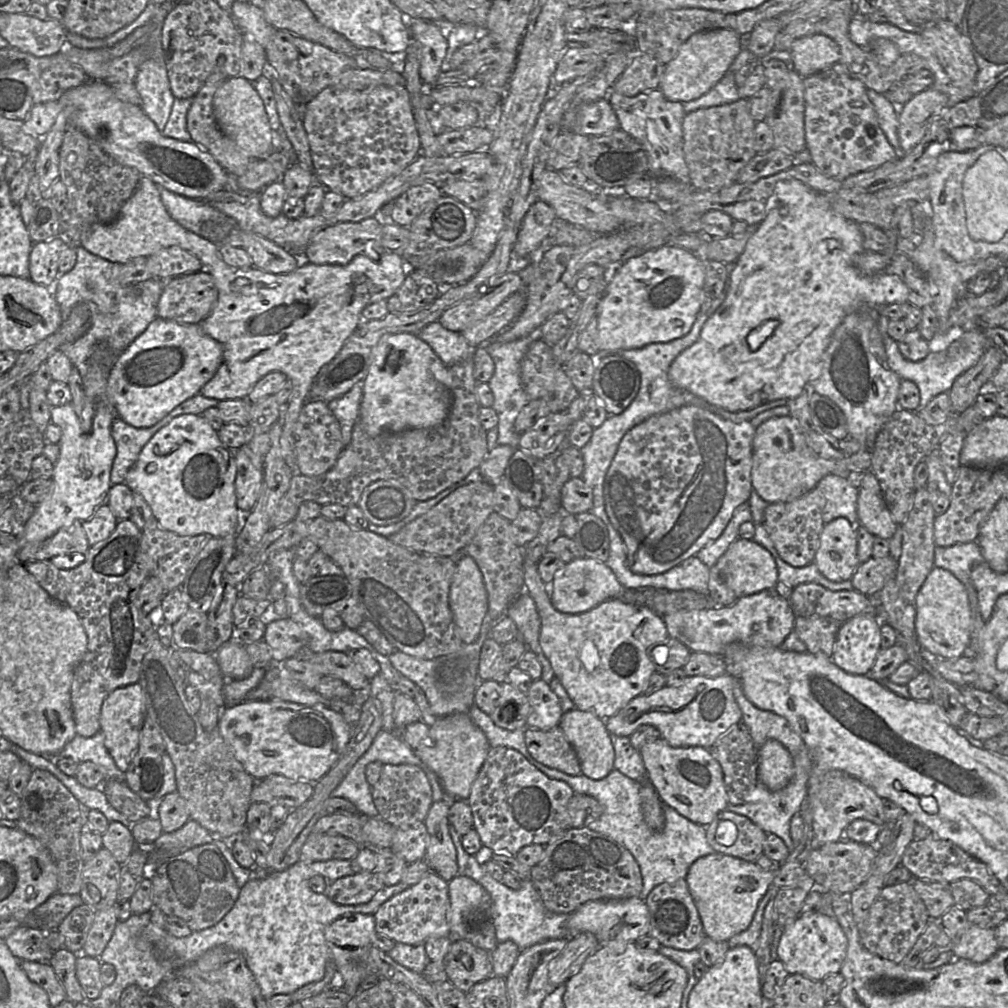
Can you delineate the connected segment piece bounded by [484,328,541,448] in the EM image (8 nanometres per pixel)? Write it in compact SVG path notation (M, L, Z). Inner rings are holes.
M539 328L527 336L511 342L492 339L484 345L495 365L494 373L488 381L488 386L494 397L492 408L498 416L497 445L510 445L518 448L520 434L515 431L514 422L521 409L530 401L521 382L521 362L530 344L537 339L541 339Z

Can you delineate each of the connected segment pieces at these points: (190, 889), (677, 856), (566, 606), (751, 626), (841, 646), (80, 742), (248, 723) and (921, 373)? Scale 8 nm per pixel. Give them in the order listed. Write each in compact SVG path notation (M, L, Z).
M214 843L169 858L157 868L151 883L153 904L165 915L183 919L192 932L217 924L233 907L240 892L226 858Z
M472 704L468 715L473 723L485 734L490 747L505 746L515 749L524 755L527 760L548 777L567 783L574 791L594 797L603 807L602 815L591 822L587 827L595 832L611 837L625 847L639 865L642 876L642 891L639 898L645 900L650 891L663 882L674 882L685 879L690 866L699 858L715 853L706 839L706 826L701 826L684 818L670 806L663 804L665 824L661 831L652 831L644 821L640 802L641 784L632 780L616 769L600 780L593 780L584 774L568 775L557 769L549 768L536 761L525 744L525 729L509 731L498 727L492 719Z
M580 557L566 563L554 576L551 583L551 601L562 613L585 612L608 599L620 599L623 591L629 589L619 583L612 570L604 562L594 558Z
M774 590L738 598L725 607L679 610L660 616L666 624L669 637L682 642L691 652L706 652L717 656L722 656L726 647L732 643L764 648L780 647L794 628L790 599L777 596Z
M859 614L839 629L833 662L853 675L869 675L881 650L881 621L875 614Z
M99 731L91 737L76 735L56 755L72 758L77 764L91 761L100 766L104 781L114 779L125 782L125 773L118 769L104 745L104 734Z
M252 700L221 709L218 729L255 780L277 774L294 781L318 782L341 757L353 727L322 703L306 706L282 700Z
M969 329L963 333L959 333L959 338L955 338L946 350L943 350L941 352L930 352L925 359L921 361L913 362L903 357L903 355L901 354L898 348L898 343L895 340L893 340L888 334L887 336L882 335L882 338L885 344L885 349L887 354L886 366L890 370L895 372L902 380L912 381L919 388L920 403L917 410L913 411L917 413L919 411L922 411L927 406L927 404L938 394L949 392L956 379L964 372L966 372L968 369L973 367L979 361L979 359L982 357L985 351L990 346L993 346L992 344L989 343L989 340L985 336L982 329Z

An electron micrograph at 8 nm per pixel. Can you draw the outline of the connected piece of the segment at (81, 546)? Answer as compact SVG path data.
M75 520L69 527L60 529L53 536L39 543L34 559L50 560L57 555L80 553L84 555L84 559L78 565L83 563L90 548L83 522L85 521Z

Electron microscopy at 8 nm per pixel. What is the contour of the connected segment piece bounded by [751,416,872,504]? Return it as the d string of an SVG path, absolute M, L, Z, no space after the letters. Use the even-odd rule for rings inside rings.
M791 416L770 418L755 430L752 442L752 488L768 504L790 502L814 489L826 475L846 478L853 471L868 471L871 469L871 456L871 450L860 450L842 459L820 458L806 444L796 419Z

